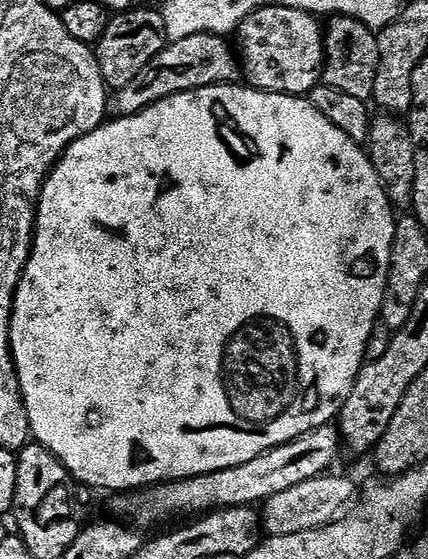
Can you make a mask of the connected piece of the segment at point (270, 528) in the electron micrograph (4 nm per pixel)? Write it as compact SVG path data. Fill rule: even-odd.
M324 475L305 479L305 483L297 483L297 487L289 487L289 491L277 491L277 495L262 502L262 532L267 537L297 535L301 531L320 529L336 520L356 500L357 485L355 489L354 483L349 478L331 476Z

